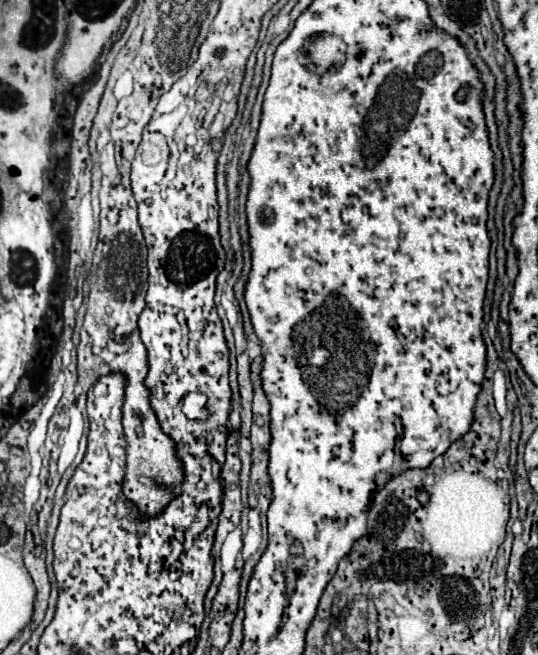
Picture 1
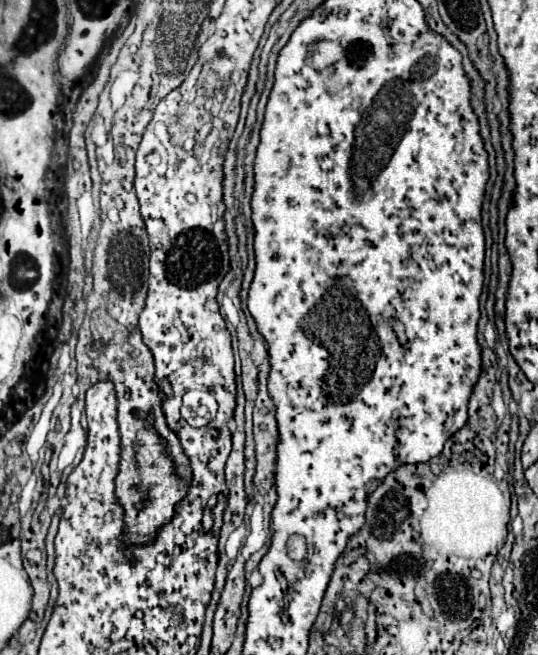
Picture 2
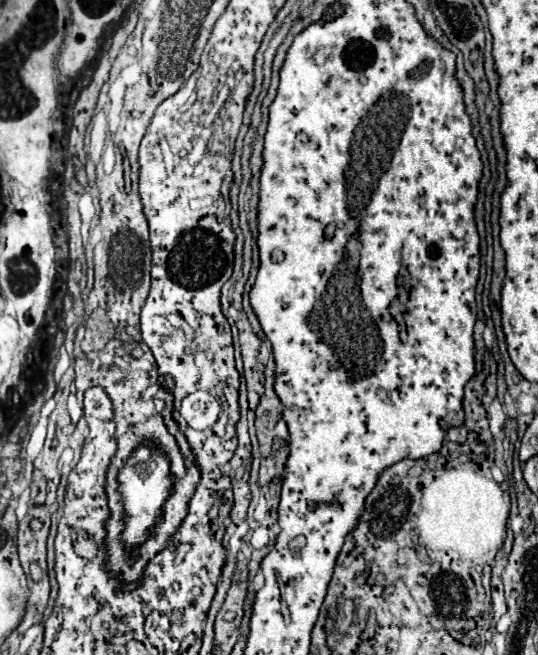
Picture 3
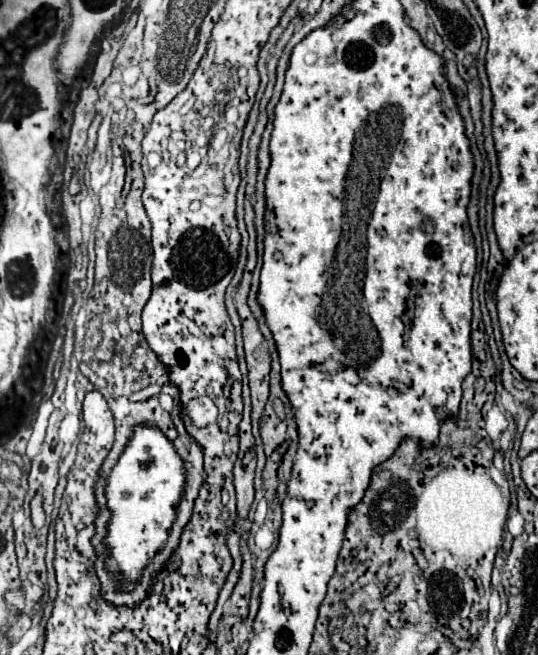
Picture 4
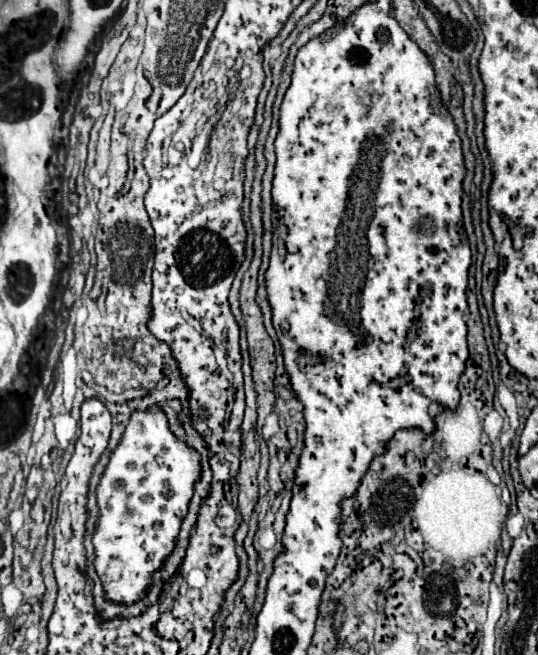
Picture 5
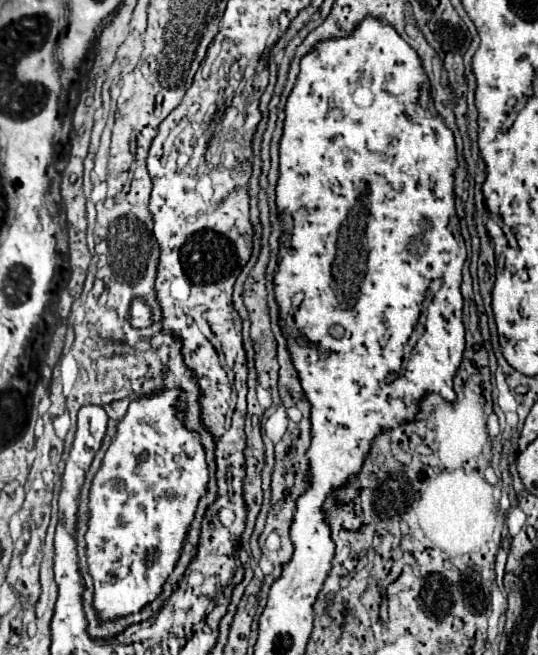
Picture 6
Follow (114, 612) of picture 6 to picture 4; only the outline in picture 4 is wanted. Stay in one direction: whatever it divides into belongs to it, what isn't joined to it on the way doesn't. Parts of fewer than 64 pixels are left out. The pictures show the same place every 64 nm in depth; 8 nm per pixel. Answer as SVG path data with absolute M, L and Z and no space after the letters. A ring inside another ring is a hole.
M136 426L134 436L114 466L106 488L108 508L112 510L106 538L106 544L110 548L106 570L118 572L120 580L128 580L118 584L120 590L132 590L142 568L164 546L168 530L176 516L176 504L184 492L184 482L184 462L172 448L170 440L158 428Z

